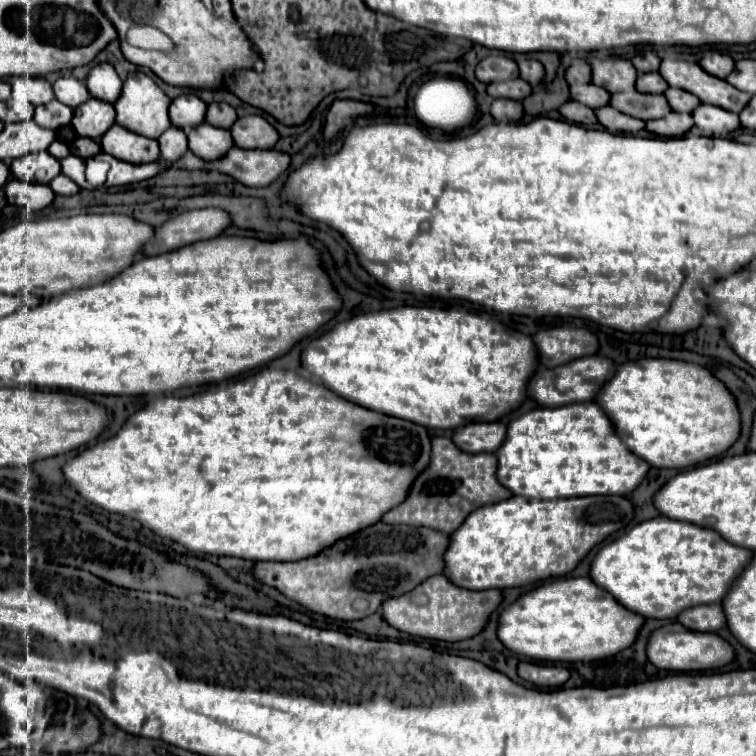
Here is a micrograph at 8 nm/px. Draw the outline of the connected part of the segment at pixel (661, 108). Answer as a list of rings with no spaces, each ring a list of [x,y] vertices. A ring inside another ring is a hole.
[[[636,90],[612,94],[610,106],[620,110],[622,114],[640,118],[644,122],[654,120],[654,118],[662,118],[670,112],[670,106],[662,94],[642,94]]]

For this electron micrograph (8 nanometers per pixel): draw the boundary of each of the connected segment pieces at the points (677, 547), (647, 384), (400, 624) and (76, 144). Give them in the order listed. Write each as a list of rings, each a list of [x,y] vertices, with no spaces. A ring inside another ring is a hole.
[[[652,518],[646,522],[636,524],[630,528],[630,532],[610,540],[604,544],[590,566],[590,580],[600,586],[602,590],[610,592],[616,602],[620,602],[624,608],[628,608],[634,614],[640,614],[644,618],[676,618],[684,608],[696,606],[696,604],[716,604],[724,598],[724,592],[732,584],[732,580],[738,576],[742,566],[752,558],[754,552],[744,550],[740,546],[734,546],[726,542],[718,532],[694,526],[690,522],[678,522],[670,518]]]
[[[640,358],[618,364],[614,376],[600,388],[594,402],[604,410],[606,416],[612,418],[614,430],[628,446],[628,450],[654,468],[686,468],[714,458],[728,450],[740,432],[740,418],[734,396],[718,378],[714,384],[714,376],[706,368],[682,360]]]
[[[436,574],[428,580],[424,580],[424,584],[420,584],[420,588],[414,588],[412,592],[404,594],[404,596],[382,602],[380,614],[390,626],[394,626],[396,630],[406,632],[410,636],[458,642],[458,640],[476,636],[484,628],[490,612],[500,604],[500,600],[502,600],[500,590],[474,592],[474,590],[454,586],[444,574]]]
[[[76,138],[72,144],[70,144],[70,152],[74,156],[80,156],[80,158],[92,158],[96,156],[96,152],[100,152],[100,144],[92,138]]]

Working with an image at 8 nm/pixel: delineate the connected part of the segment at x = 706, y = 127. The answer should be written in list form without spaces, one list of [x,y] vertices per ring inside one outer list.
[[[700,104],[698,108],[694,108],[692,118],[694,118],[696,128],[700,128],[706,136],[726,138],[730,136],[730,132],[734,132],[740,126],[738,114],[718,108],[718,106],[710,106],[710,104]]]

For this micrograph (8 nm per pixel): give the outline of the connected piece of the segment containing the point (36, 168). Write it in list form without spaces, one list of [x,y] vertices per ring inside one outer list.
[[[36,152],[12,160],[10,170],[18,180],[48,184],[54,176],[60,174],[60,162],[48,152]]]

